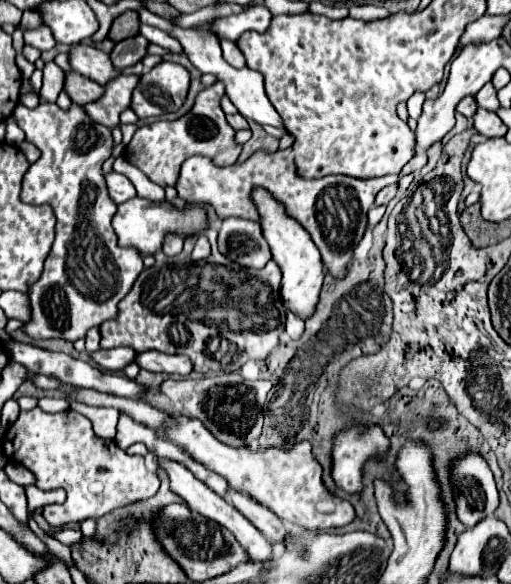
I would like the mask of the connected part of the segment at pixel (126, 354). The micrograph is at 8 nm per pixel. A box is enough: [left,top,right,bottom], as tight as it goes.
[90,347,136,371]

